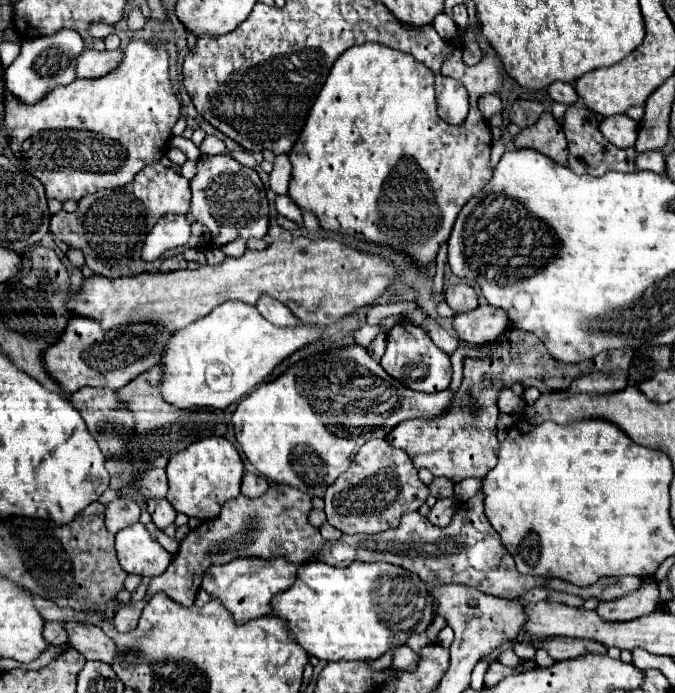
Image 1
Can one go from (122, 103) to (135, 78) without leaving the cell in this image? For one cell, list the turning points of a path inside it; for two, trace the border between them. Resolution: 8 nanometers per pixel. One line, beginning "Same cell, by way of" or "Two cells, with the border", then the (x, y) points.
Same cell, by way of (129, 91)

